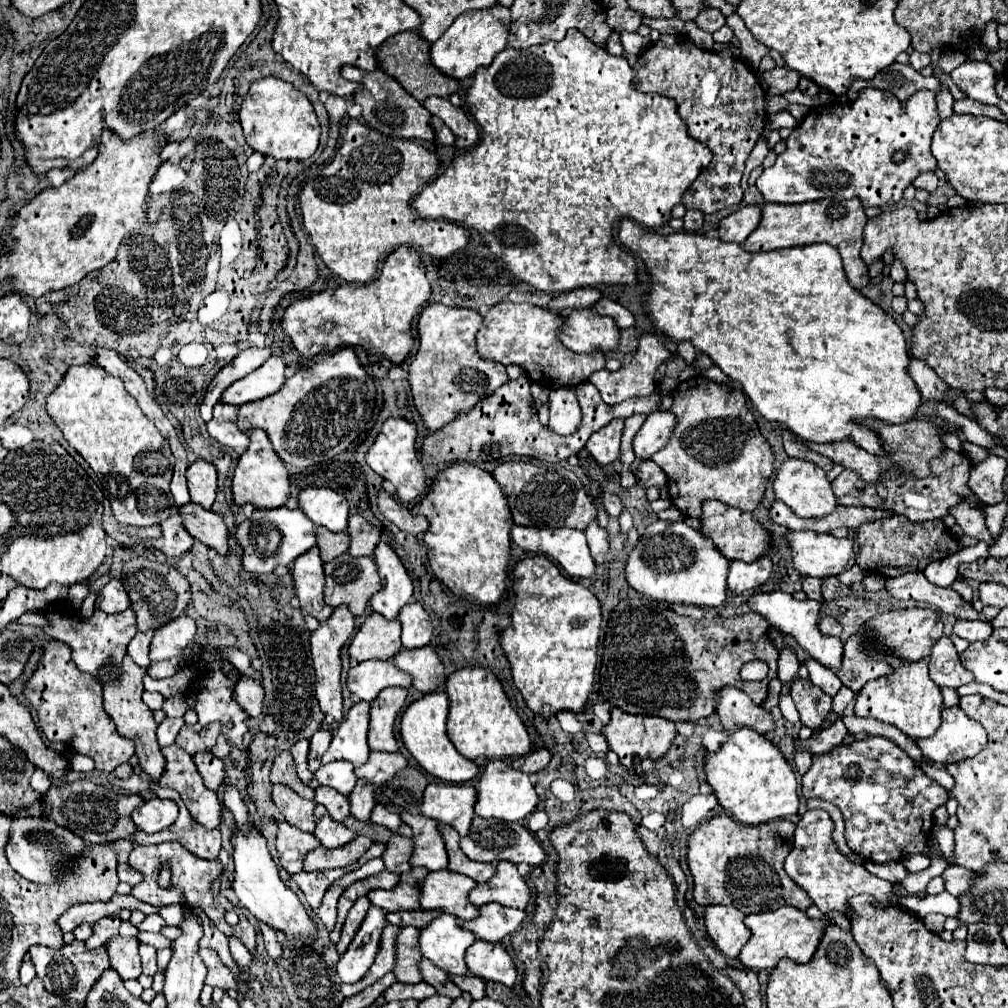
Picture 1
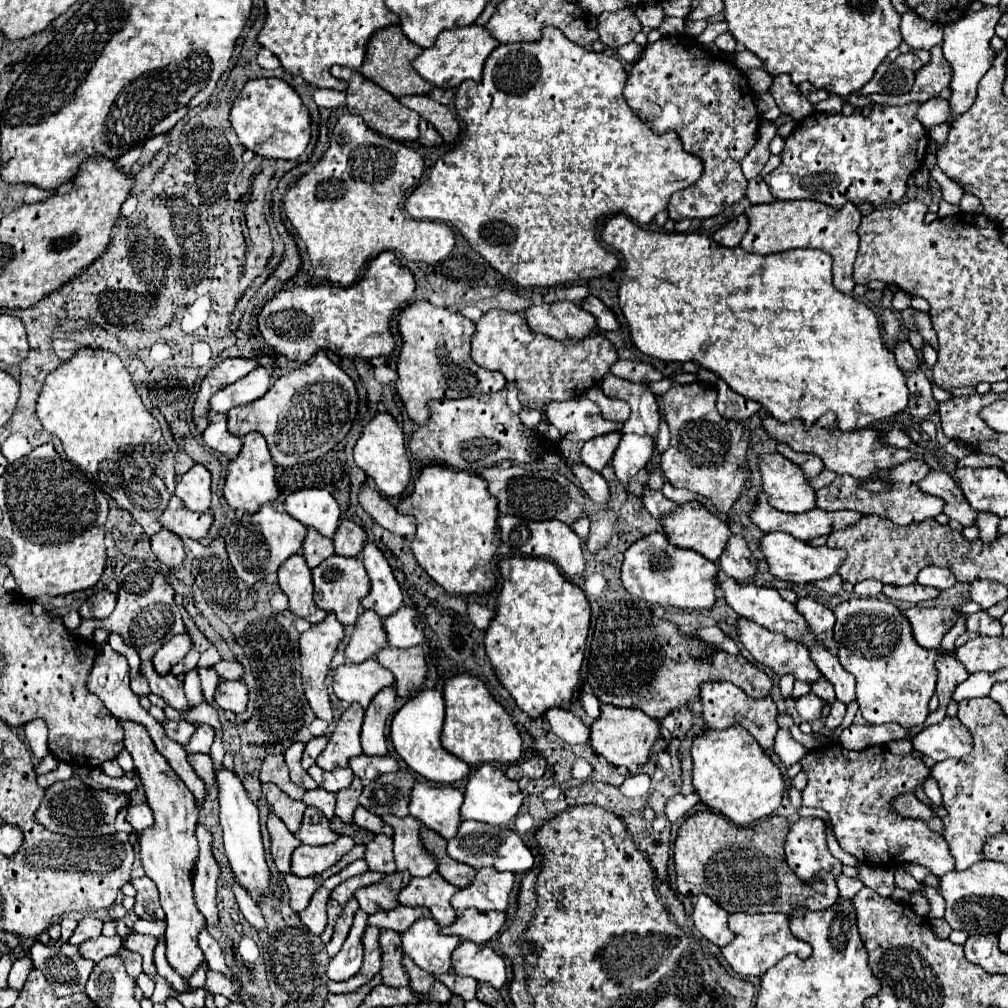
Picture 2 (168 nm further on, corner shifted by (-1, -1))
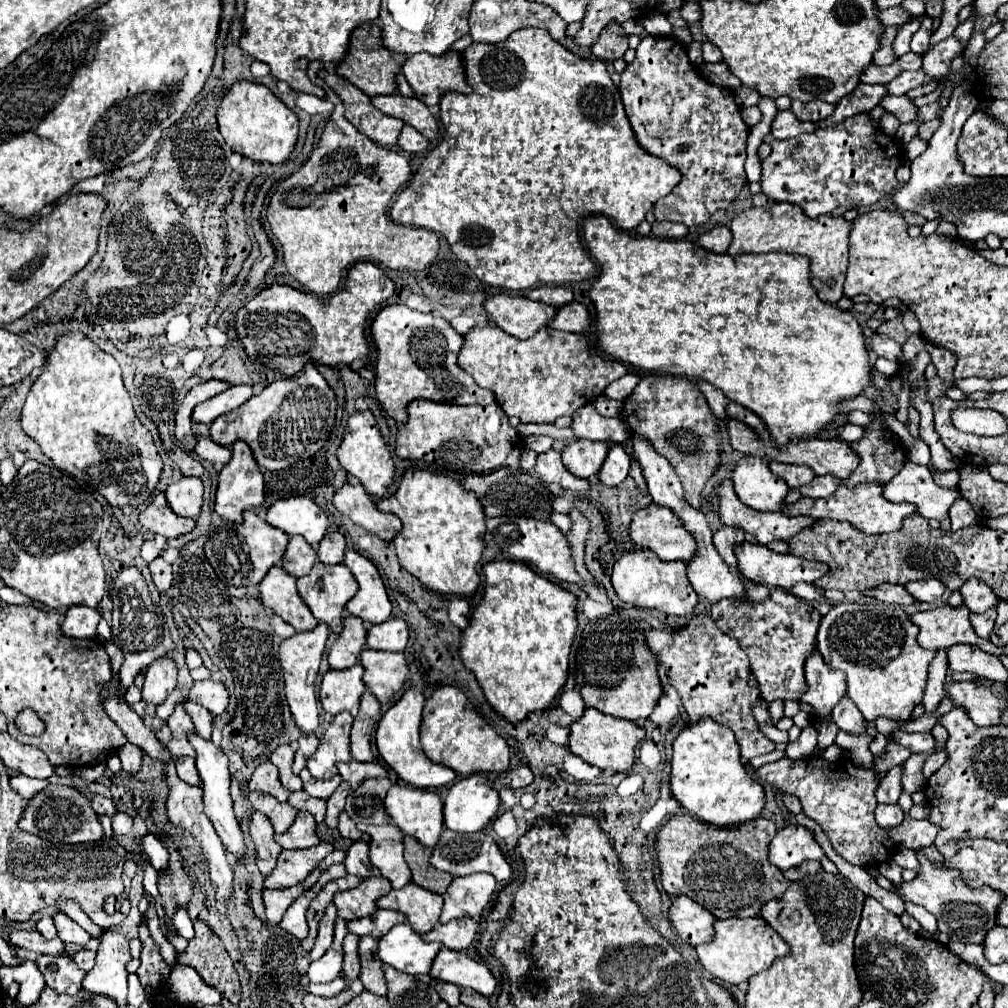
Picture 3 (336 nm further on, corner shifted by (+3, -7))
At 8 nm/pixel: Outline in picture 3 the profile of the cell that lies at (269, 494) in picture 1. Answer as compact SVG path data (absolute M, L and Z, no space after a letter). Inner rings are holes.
M243 442L231 444L233 458L229 464L223 466L219 472L219 484L217 484L217 494L215 494L215 512L231 522L239 522L243 518L243 510L247 508L257 508L263 504L265 494L263 494L263 474L259 472L259 466L255 464L255 458L251 456L251 448Z

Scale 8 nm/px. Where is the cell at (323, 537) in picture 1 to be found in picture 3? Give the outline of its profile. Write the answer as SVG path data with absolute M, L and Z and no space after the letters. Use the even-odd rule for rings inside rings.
M303 536L289 538L287 550L285 550L283 558L281 558L281 566L285 568L287 574L291 574L295 578L307 576L307 572L313 568L315 562L317 562L315 550L303 540Z

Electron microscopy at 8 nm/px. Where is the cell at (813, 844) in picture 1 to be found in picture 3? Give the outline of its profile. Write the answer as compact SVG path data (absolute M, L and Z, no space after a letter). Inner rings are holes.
M803 826L781 828L769 844L769 862L781 870L799 866L803 860L821 860L825 854L813 834Z

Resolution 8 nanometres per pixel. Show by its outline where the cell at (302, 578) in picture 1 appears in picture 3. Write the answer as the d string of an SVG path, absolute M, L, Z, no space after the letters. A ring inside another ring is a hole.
M279 564L275 568L271 568L267 572L267 576L257 584L257 590L259 590L259 600L263 606L271 608L277 616L281 616L287 624L291 624L297 632L299 630L313 630L317 626L317 620L315 616L311 616L311 610L303 604L303 600L299 600L299 594L297 594L297 588L295 588L297 580L293 576L287 576L287 572L283 572L283 568L279 568Z

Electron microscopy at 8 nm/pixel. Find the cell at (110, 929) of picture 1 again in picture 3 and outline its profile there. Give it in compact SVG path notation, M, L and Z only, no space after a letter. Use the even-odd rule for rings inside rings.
M61 912L53 916L53 922L55 922L55 928L57 928L57 938L61 938L63 942L87 944L91 940L91 936L77 922L73 922L69 916L65 916Z

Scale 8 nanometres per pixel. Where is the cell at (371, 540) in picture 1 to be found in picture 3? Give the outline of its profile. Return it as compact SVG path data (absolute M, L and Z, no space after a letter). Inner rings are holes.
M329 532L317 546L317 558L323 564L341 564L345 552L345 538L341 532Z

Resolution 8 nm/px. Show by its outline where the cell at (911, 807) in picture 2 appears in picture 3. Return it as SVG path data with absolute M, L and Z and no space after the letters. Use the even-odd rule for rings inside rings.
M879 804L875 808L875 820L881 828L889 828L889 826L899 826L903 822L905 814L901 812L899 804Z

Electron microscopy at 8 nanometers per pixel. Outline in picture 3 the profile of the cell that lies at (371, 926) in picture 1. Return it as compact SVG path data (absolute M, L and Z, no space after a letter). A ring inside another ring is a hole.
M335 918L333 924L333 944L325 952L323 958L315 960L307 968L307 978L311 982L331 982L339 978L341 964L343 964L343 936L347 936L347 922Z

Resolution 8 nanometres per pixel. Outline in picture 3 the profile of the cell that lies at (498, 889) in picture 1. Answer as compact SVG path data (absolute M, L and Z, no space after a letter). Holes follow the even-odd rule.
M483 872L455 878L443 894L445 904L439 918L441 924L447 924L453 918L479 918L491 902L495 886L495 878Z

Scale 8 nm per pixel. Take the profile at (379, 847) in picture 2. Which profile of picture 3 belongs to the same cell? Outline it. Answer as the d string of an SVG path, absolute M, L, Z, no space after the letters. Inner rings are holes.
M355 842L347 852L345 852L345 870L349 874L355 874L359 878L369 878L369 876L379 876L375 872L375 866L367 860L367 842Z

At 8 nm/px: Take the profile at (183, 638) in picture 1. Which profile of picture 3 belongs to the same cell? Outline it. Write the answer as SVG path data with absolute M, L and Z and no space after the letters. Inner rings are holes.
M169 658L155 660L145 672L143 700L159 706L177 686L177 666Z

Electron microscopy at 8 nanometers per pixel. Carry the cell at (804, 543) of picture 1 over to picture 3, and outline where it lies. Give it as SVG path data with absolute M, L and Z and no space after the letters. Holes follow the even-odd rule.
M745 542L743 546L735 544L733 550L737 556L737 570L741 572L743 578L747 578L755 584L791 590L797 582L815 582L817 578L827 574L827 564L817 564L815 560L799 560L797 556L791 556L791 554L779 554L761 544L749 544L749 542Z

